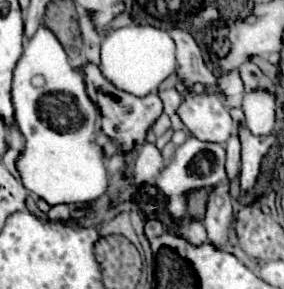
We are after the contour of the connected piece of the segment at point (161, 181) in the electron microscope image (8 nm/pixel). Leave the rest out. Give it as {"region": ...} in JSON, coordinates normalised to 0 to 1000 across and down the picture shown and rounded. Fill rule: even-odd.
{"region":[[[662,474],[641,502],[620,509],[613,543],[592,557],[592,571],[570,585],[570,599],[542,626],[542,647],[592,689],[592,702],[585,702],[592,751],[620,772],[613,785],[592,785],[599,806],[641,820],[641,799],[634,799],[627,772],[655,744],[655,709],[662,709],[655,668],[662,661],[739,647],[739,640],[768,640],[768,633],[789,633],[796,626],[789,550],[796,550],[796,522],[789,522],[782,502],[768,502],[768,495],[718,495],[718,488],[690,481],[690,474]]]}

